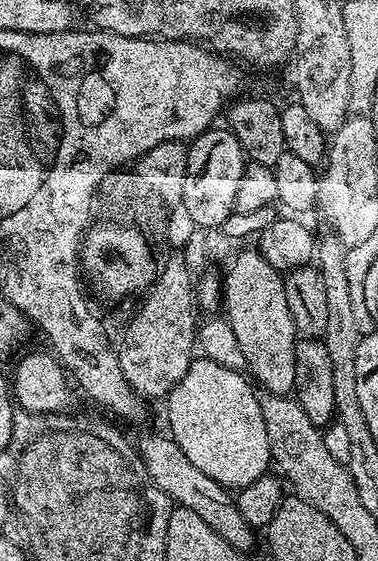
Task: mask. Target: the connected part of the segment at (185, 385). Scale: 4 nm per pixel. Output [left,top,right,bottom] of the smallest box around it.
[166,357,272,489]

